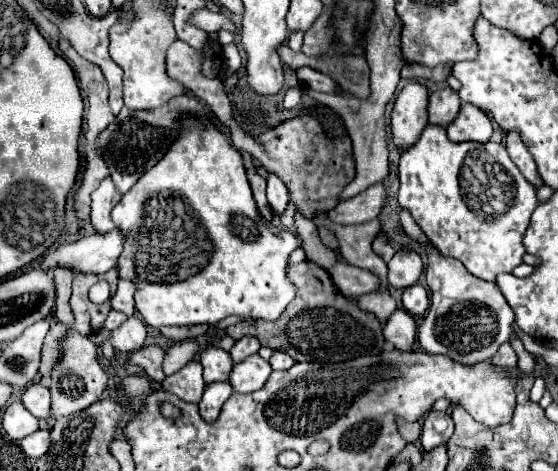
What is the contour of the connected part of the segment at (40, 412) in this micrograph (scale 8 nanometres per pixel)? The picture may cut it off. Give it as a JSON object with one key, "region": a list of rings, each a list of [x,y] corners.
{"region":[[[31,384],[29,388],[25,388],[23,396],[21,396],[23,406],[39,420],[49,418],[49,388],[45,388],[43,384]]]}

